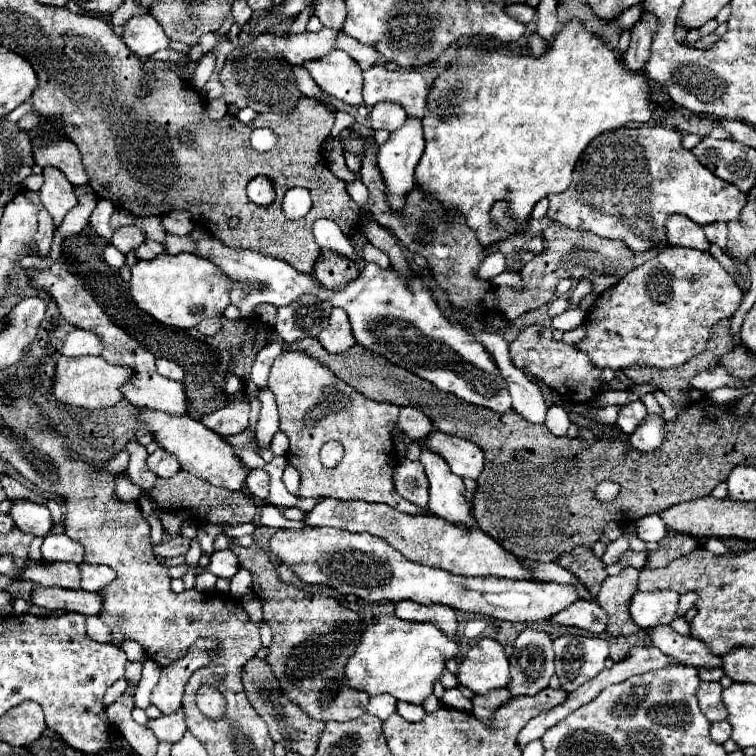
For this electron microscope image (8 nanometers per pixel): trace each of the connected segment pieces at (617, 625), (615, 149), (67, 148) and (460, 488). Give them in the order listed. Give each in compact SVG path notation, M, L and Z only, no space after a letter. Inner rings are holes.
M625 568L619 576L607 578L597 594L597 604L607 612L607 632L613 636L629 636L639 626L629 616L629 602L637 592L639 570Z
M647 126L637 130L617 130L615 144L611 144L611 132L599 134L581 154L573 168L571 188L561 194L551 194L549 198L549 212L551 220L567 224L569 228L583 228L595 232L605 238L623 240L635 254L643 254L653 246L667 244L663 240L663 224L669 214L685 214L697 224L711 224L711 222L731 222L739 218L747 196L735 188L719 180L713 172L703 168L699 160L695 160L691 150L681 148L681 136L677 130L663 128L663 126Z
M59 138L59 140L49 140L49 142L41 144L39 140L35 140L33 150L35 150L35 162L41 168L45 168L45 166L59 168L73 186L89 184L85 166L81 162L81 152L73 142Z
M421 448L421 464L425 466L429 478L431 514L451 524L473 528L475 518L471 514L471 504L465 498L463 480L447 468L447 462L439 454L433 454L427 448Z

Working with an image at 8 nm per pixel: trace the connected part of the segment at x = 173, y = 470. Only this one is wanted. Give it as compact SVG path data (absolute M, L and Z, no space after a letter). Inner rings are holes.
M157 448L153 454L149 454L147 468L155 472L159 478L171 478L181 470L179 462L169 452L163 452L163 448Z

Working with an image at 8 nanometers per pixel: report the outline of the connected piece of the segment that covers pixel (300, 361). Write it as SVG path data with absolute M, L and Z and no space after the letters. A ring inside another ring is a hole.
M281 352L271 366L267 386L279 406L279 428L291 440L285 458L299 470L299 498L329 496L339 500L383 502L405 514L427 514L427 510L415 508L411 502L403 500L393 486L391 474L397 464L397 454L391 438L401 432L397 426L399 406L365 398L349 384L335 378L327 366L301 352ZM329 440L341 442L345 448L343 460L331 470L319 462L319 450Z

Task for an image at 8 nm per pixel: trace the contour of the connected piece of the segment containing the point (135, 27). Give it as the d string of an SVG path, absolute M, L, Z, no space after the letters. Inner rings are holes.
M149 12L135 14L127 20L123 26L123 42L139 58L149 58L169 46L167 34Z

